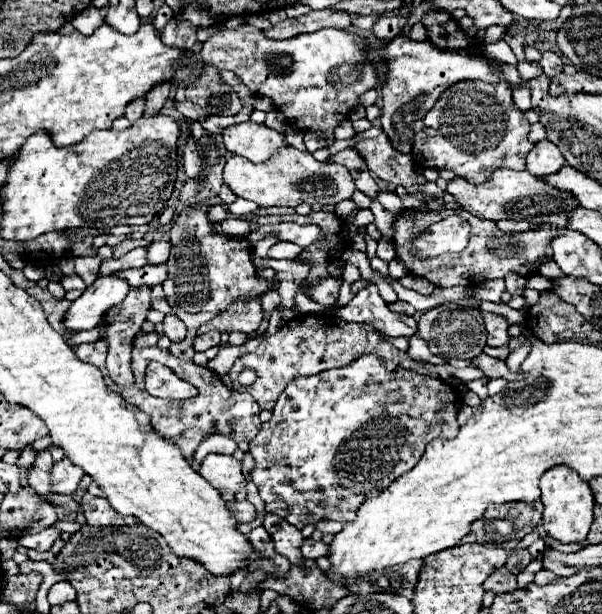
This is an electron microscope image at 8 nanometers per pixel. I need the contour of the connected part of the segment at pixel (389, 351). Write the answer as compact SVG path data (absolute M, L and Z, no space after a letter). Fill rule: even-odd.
M299 314L295 318L291 318L285 326L281 326L277 330L277 334L269 336L267 340L263 340L255 352L243 354L241 358L235 360L229 376L235 382L235 390L241 392L249 392L257 404L261 406L261 410L273 410L279 394L285 390L285 386L299 378L299 376L313 376L319 374L323 370L329 368L337 368L337 366L347 366L353 360L357 360L361 354L377 354L385 360L393 360L397 364L401 364L403 368L417 372L417 374L425 374L425 376L437 376L441 380L449 380L449 378L463 378L463 380L475 380L475 378L483 378L481 372L477 372L477 368L453 368L449 364L443 366L433 366L427 362L417 362L413 360L407 352L403 352L403 360L401 360L401 350L397 350L391 342L387 342L379 332L375 330L367 330L367 324L353 324L353 322L345 322L339 316L333 314ZM243 368L251 368L257 374L257 380L251 386L237 386L237 374Z

